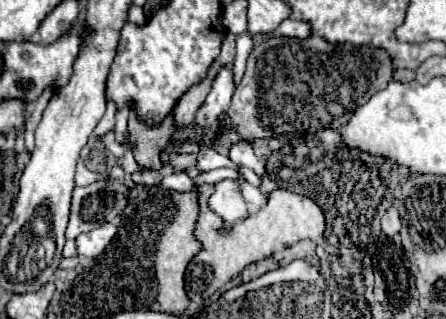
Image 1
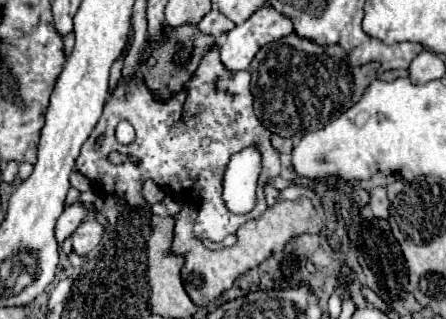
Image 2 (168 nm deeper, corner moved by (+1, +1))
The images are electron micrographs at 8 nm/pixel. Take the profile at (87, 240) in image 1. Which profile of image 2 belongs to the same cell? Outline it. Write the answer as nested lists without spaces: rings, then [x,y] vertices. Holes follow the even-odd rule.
[[[98,220],[82,222],[78,226],[78,230],[70,236],[72,244],[74,244],[74,252],[76,254],[86,254],[86,252],[94,250],[100,244],[102,234],[104,234],[104,226]]]

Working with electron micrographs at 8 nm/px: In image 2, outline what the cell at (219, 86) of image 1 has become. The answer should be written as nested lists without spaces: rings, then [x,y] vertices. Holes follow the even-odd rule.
[[[266,4],[250,20],[238,24],[226,34],[226,40],[220,44],[220,60],[228,72],[248,70],[252,58],[260,46],[284,38],[294,32],[292,22]]]

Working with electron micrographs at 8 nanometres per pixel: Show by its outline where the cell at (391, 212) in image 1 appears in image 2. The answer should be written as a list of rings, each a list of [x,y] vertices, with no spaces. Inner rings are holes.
[[[374,188],[370,196],[370,210],[376,218],[388,218],[390,214],[390,200],[386,198],[386,188]]]

